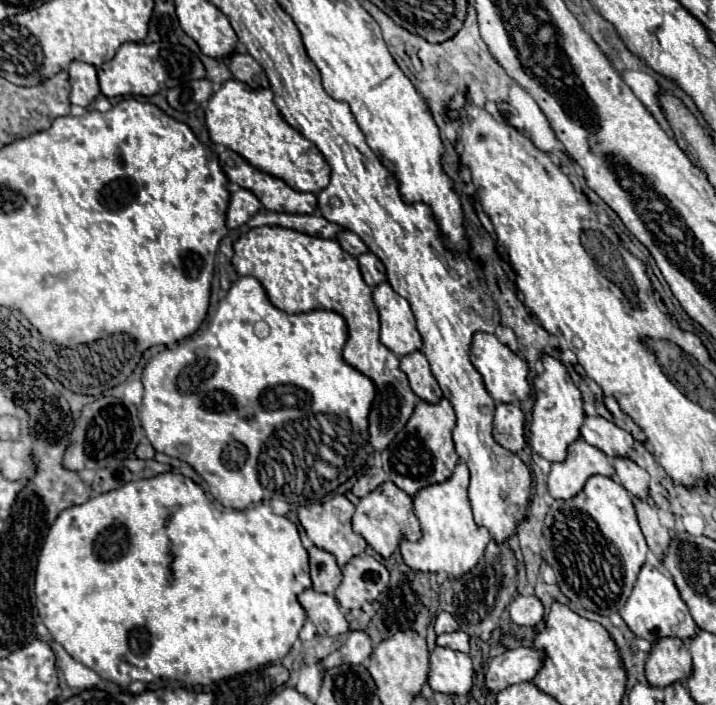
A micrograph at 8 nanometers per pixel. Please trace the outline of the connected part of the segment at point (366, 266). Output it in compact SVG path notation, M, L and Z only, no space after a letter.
M372 252L368 254L362 254L358 256L358 264L360 264L360 270L362 270L362 276L364 276L364 282L368 286L380 286L388 280L388 274L386 274L386 268L384 264L380 262L378 256L374 256Z

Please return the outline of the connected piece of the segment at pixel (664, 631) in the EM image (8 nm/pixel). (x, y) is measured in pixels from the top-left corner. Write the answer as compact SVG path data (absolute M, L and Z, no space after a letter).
M650 564L642 566L636 586L634 586L628 602L620 610L620 616L624 618L624 622L628 624L628 628L634 634L648 640L650 644L654 644L654 642L658 642L658 638L666 638L666 636L690 640L690 638L694 638L694 634L698 634L698 626L696 626L694 618L690 616L688 606L684 604L682 596L678 594L674 580Z

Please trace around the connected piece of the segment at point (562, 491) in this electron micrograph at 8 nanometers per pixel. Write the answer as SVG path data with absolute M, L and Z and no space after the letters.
M576 440L568 448L566 460L552 464L548 474L548 492L556 500L570 500L578 494L578 490L582 490L586 478L594 474L614 478L614 466L598 448L584 440Z

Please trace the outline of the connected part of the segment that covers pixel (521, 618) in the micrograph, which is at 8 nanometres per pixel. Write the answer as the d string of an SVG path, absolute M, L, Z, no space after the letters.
M532 594L532 596L516 596L510 606L510 618L512 622L520 626L530 626L534 628L544 620L544 606L542 602Z

